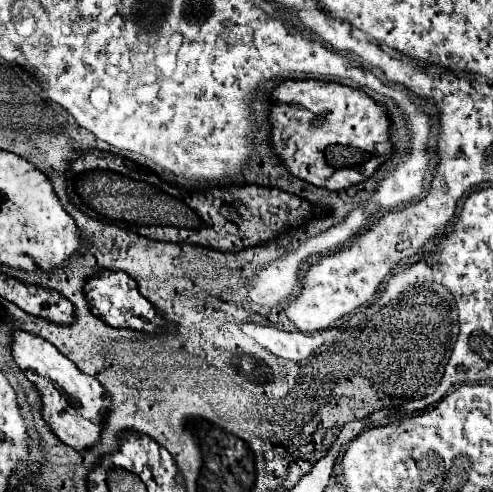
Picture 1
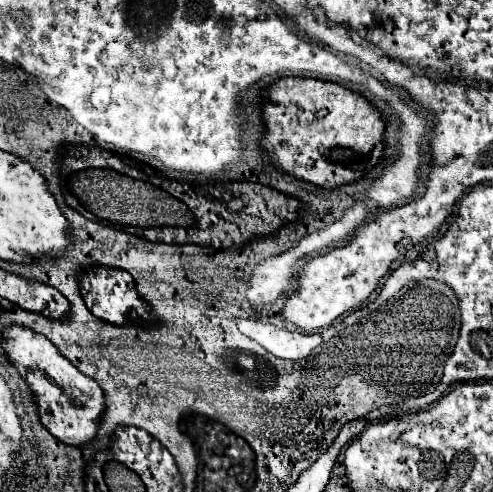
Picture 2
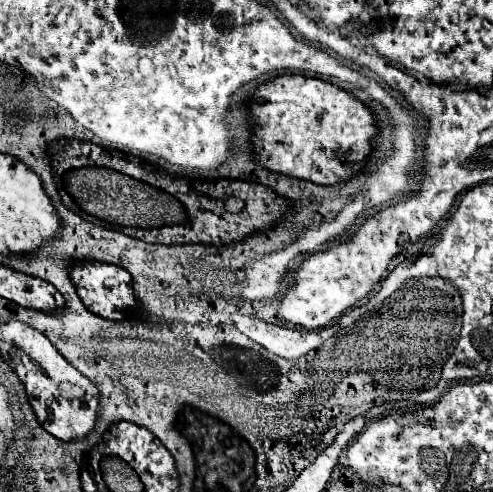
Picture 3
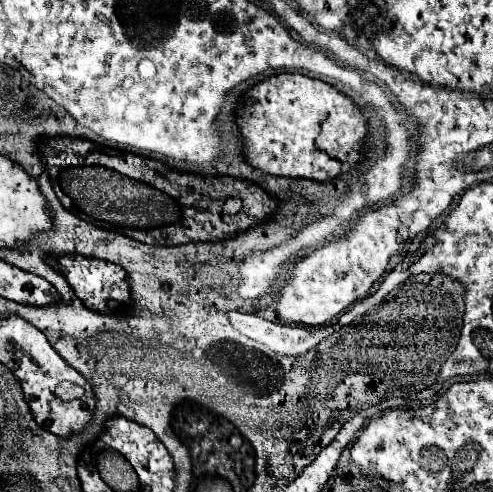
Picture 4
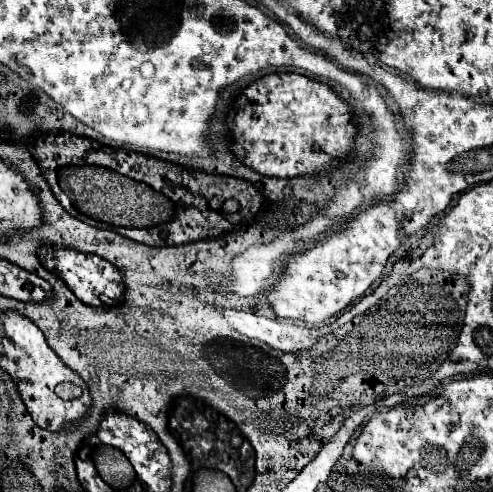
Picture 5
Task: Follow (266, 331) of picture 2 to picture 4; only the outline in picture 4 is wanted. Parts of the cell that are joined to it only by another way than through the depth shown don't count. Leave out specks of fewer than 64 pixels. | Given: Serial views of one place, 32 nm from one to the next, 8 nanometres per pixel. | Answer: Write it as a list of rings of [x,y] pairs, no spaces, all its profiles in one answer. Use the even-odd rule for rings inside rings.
[[[230,312],[228,314],[232,326],[240,330],[244,336],[262,342],[268,346],[272,352],[282,354],[282,356],[302,356],[316,344],[320,344],[320,338],[316,336],[314,330],[304,328],[304,326],[290,326],[290,324],[276,324],[268,322],[260,316],[254,314],[240,314],[240,312]]]

